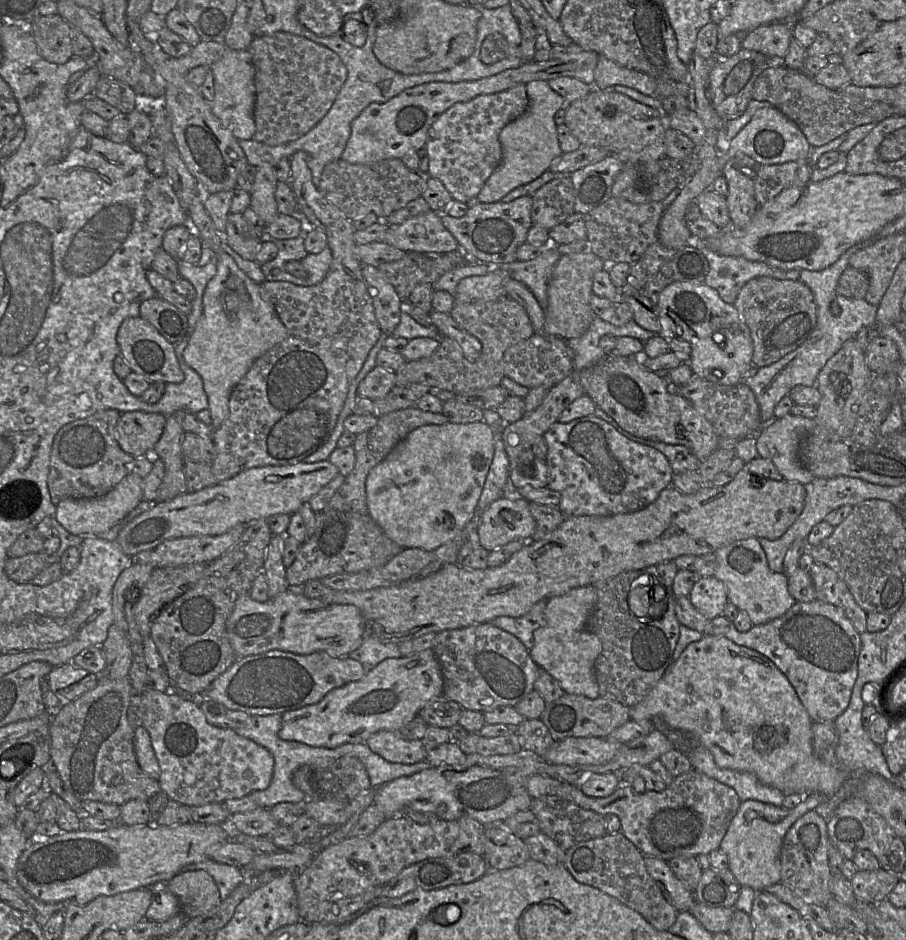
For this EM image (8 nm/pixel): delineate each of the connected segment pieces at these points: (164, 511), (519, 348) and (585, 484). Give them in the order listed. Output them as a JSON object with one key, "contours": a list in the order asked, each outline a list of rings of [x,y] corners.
{"contours":[[[[329,461],[251,468],[214,486],[187,492],[166,502],[157,502],[152,509],[129,522],[119,533],[116,543],[126,555],[132,557],[153,550],[166,540],[221,535],[253,519],[291,515],[337,475],[338,468]]],[[[538,333],[505,351],[503,370],[506,377],[529,389],[542,385],[553,388],[575,372],[574,356],[567,340],[546,333]]],[[[595,415],[582,417],[568,423],[558,421],[543,435],[543,438],[546,440],[548,446],[545,458],[548,467],[547,486],[550,489],[561,493],[559,508],[566,516],[611,516],[634,512],[648,506],[657,499],[663,489],[672,485],[674,471],[672,470],[670,461],[664,454],[649,445],[631,440],[620,433],[612,425]]]]}

